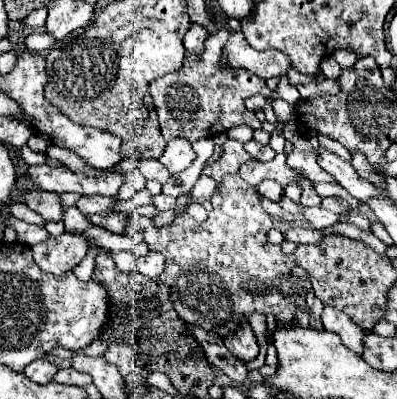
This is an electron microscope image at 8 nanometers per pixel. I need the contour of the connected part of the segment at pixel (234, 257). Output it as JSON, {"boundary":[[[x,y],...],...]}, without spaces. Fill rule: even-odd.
{"boundary":[[[229,175],[223,177],[221,189],[217,189],[211,197],[213,209],[208,212],[205,223],[197,223],[189,215],[185,217],[175,217],[175,221],[163,229],[155,229],[151,221],[147,221],[147,227],[141,229],[142,222],[137,214],[128,216],[128,224],[124,235],[131,239],[131,251],[111,251],[112,258],[118,269],[126,274],[132,275],[137,272],[135,259],[147,255],[150,251],[159,251],[165,255],[165,271],[161,273],[161,281],[169,287],[171,301],[175,305],[177,315],[185,323],[193,323],[203,327],[205,331],[217,333],[221,337],[227,337],[239,329],[239,321],[253,313],[263,313],[263,315],[273,315],[273,319],[291,325],[291,327],[303,327],[303,329],[317,329],[321,331],[321,311],[323,303],[315,297],[313,287],[309,285],[307,273],[295,264],[293,255],[287,255],[281,251],[280,245],[267,243],[267,231],[271,229],[271,217],[263,211],[261,199],[255,191],[255,187],[247,185],[239,175]],[[251,197],[251,217],[233,217],[239,211],[245,209],[245,201]],[[223,323],[231,323],[231,331],[221,331]]]}

